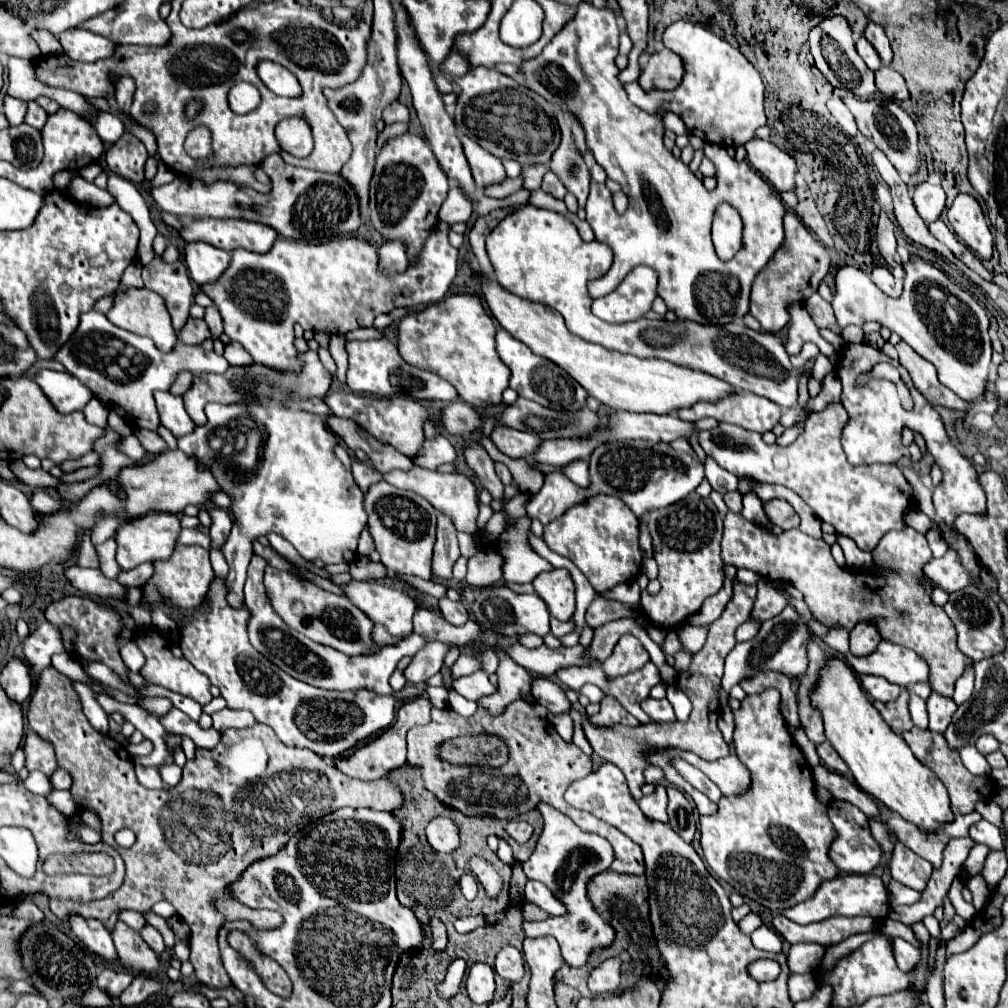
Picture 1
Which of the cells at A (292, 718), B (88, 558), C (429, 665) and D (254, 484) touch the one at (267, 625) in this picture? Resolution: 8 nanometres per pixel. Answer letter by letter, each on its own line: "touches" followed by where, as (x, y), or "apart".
A: touches (302, 680)
B: apart
C: touches (421, 649)
D: touches (245, 580)

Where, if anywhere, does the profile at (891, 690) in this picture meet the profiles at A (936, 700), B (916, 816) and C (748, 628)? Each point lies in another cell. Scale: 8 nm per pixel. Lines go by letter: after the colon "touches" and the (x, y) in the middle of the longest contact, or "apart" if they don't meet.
A: apart
B: touches (863, 689)
C: apart

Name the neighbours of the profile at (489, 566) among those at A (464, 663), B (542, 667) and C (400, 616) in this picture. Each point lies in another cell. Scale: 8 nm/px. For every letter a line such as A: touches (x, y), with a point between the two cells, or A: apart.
A: apart
B: apart
C: apart

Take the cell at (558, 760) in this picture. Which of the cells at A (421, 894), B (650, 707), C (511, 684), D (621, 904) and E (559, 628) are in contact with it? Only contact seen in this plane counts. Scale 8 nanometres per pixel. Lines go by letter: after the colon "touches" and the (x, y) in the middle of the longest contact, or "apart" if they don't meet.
A: touches (444, 802)
B: apart
C: touches (504, 708)
D: touches (626, 873)
E: apart

